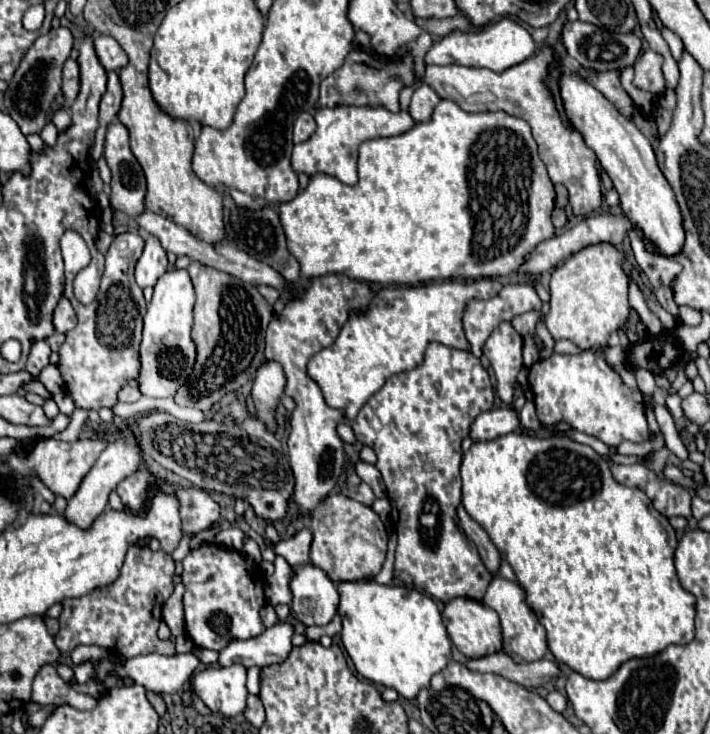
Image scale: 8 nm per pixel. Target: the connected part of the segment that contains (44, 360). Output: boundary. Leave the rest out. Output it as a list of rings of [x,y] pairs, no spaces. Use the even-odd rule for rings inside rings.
[[[36,341],[32,345],[32,351],[28,355],[28,361],[26,361],[26,371],[36,379],[40,375],[40,371],[50,363],[48,361],[50,357],[50,345],[46,341]]]

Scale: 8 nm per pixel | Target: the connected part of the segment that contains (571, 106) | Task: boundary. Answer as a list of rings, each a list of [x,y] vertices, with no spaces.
[[[566,73],[558,81],[564,111],[582,135],[590,149],[594,149],[598,161],[610,175],[614,189],[620,195],[620,207],[632,225],[652,243],[654,251],[662,257],[680,255],[684,247],[684,227],[682,213],[674,195],[674,189],[660,171],[650,141],[640,133],[640,129],[626,117],[622,117],[614,105],[590,83],[586,83],[580,73]]]

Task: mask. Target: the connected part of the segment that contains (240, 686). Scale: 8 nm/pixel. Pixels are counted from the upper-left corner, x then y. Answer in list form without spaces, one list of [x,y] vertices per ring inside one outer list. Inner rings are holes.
[[[242,665],[208,667],[192,677],[192,691],[214,713],[234,717],[246,707],[246,669]]]

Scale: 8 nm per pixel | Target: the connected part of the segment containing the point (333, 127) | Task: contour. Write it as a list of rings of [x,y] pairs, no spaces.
[[[334,107],[334,109],[320,109],[314,115],[318,129],[314,137],[306,139],[304,143],[294,145],[292,149],[292,169],[294,173],[306,173],[308,177],[326,173],[336,177],[338,181],[346,185],[356,185],[358,183],[358,147],[362,141],[368,139],[378,139],[378,137],[392,137],[408,131],[414,121],[408,113],[390,113],[382,107],[378,109],[354,109],[354,107]]]

